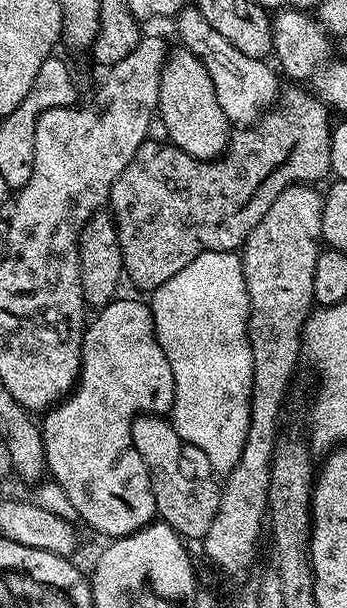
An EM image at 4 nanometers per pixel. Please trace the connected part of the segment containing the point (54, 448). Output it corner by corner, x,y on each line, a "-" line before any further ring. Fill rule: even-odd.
122,300
103,305
82,330
82,373
78,384
65,401
59,401
40,421
49,476
76,507
78,521
103,533
106,539
137,533
155,520
152,483
148,467
144,467
144,459
140,459
140,451
132,443
132,423
143,411
153,410
153,405
169,407
174,403
172,366
154,335
151,306
147,302
145,305
142,301

